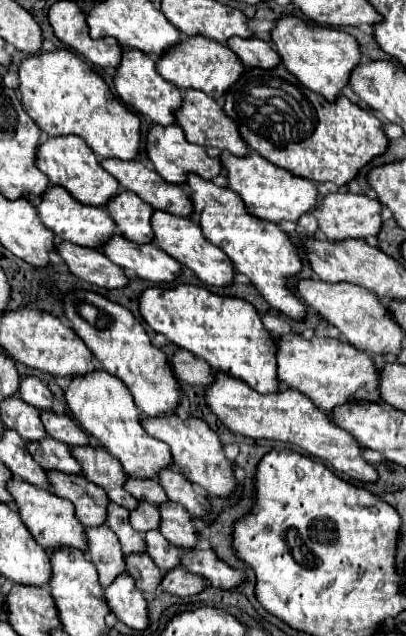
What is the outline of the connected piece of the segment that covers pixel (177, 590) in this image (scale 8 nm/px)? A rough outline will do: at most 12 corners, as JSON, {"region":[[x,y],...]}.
{"region":[[185,566],[165,574],[161,588],[187,598],[205,588],[205,578]]}

